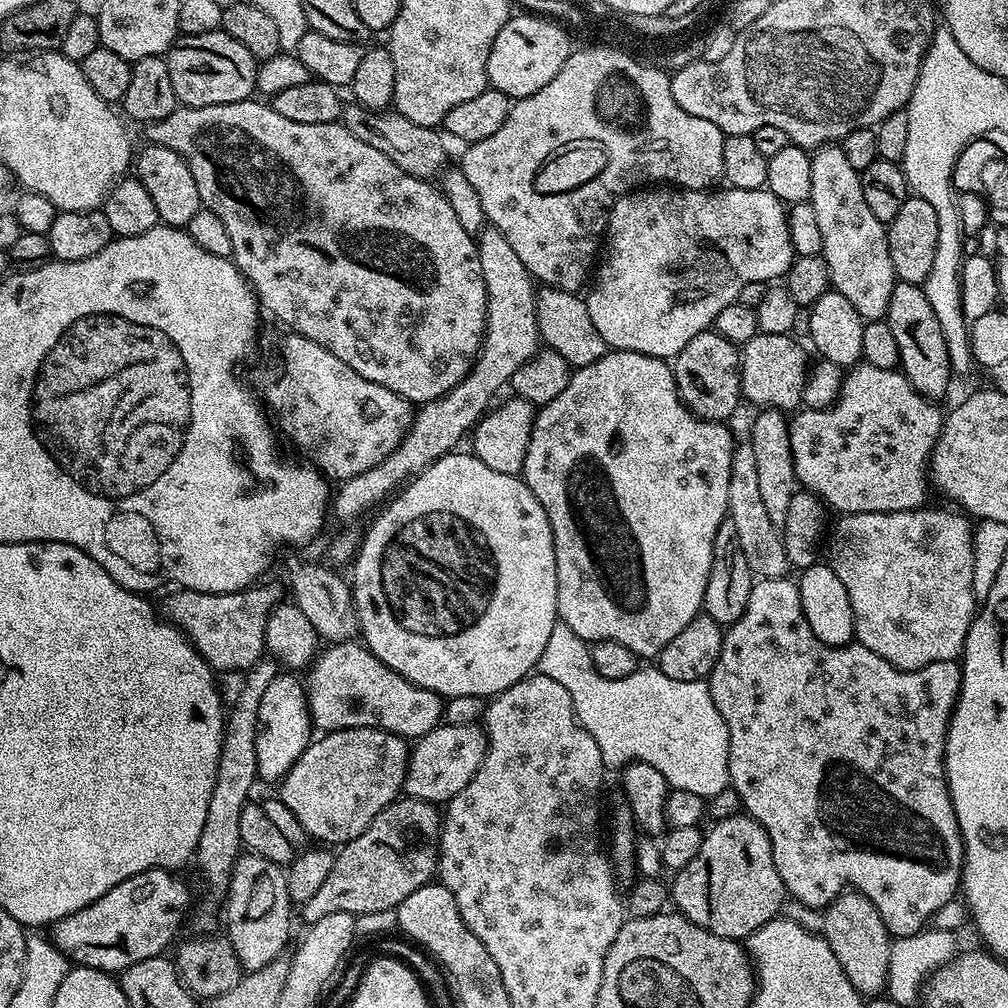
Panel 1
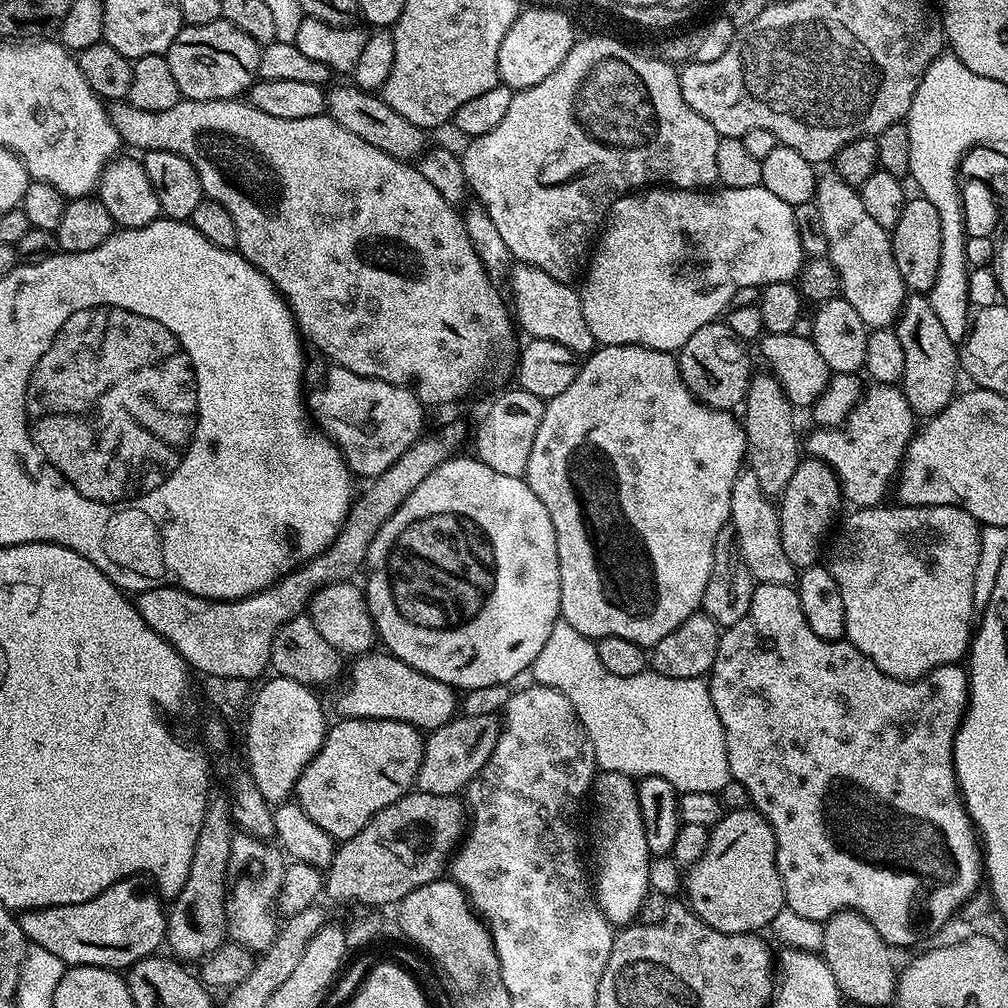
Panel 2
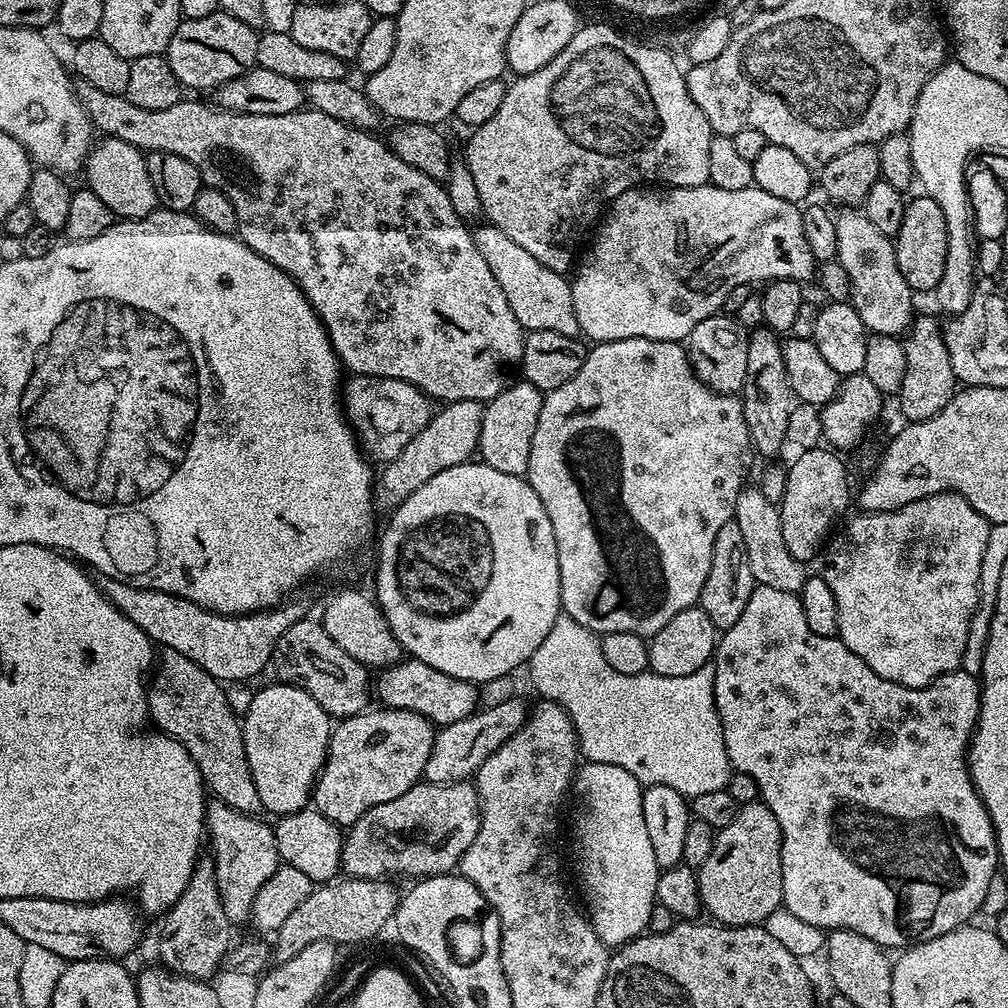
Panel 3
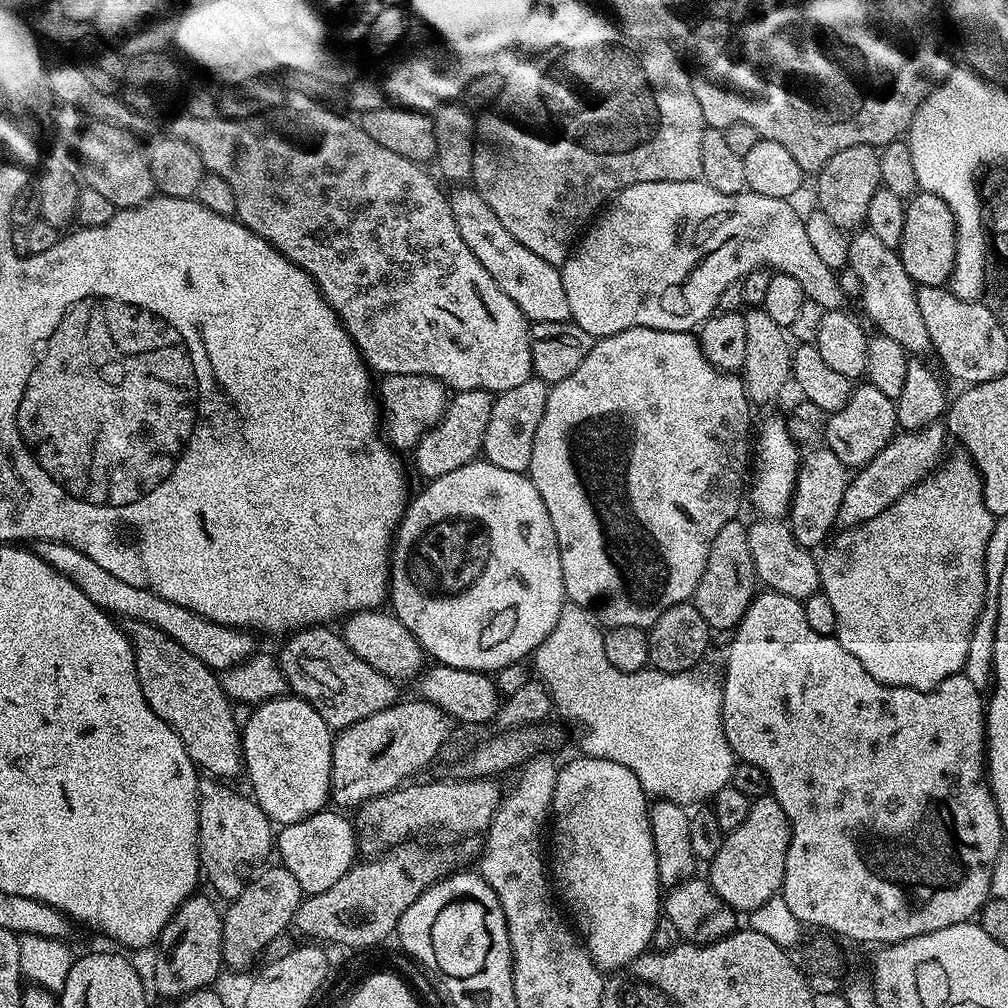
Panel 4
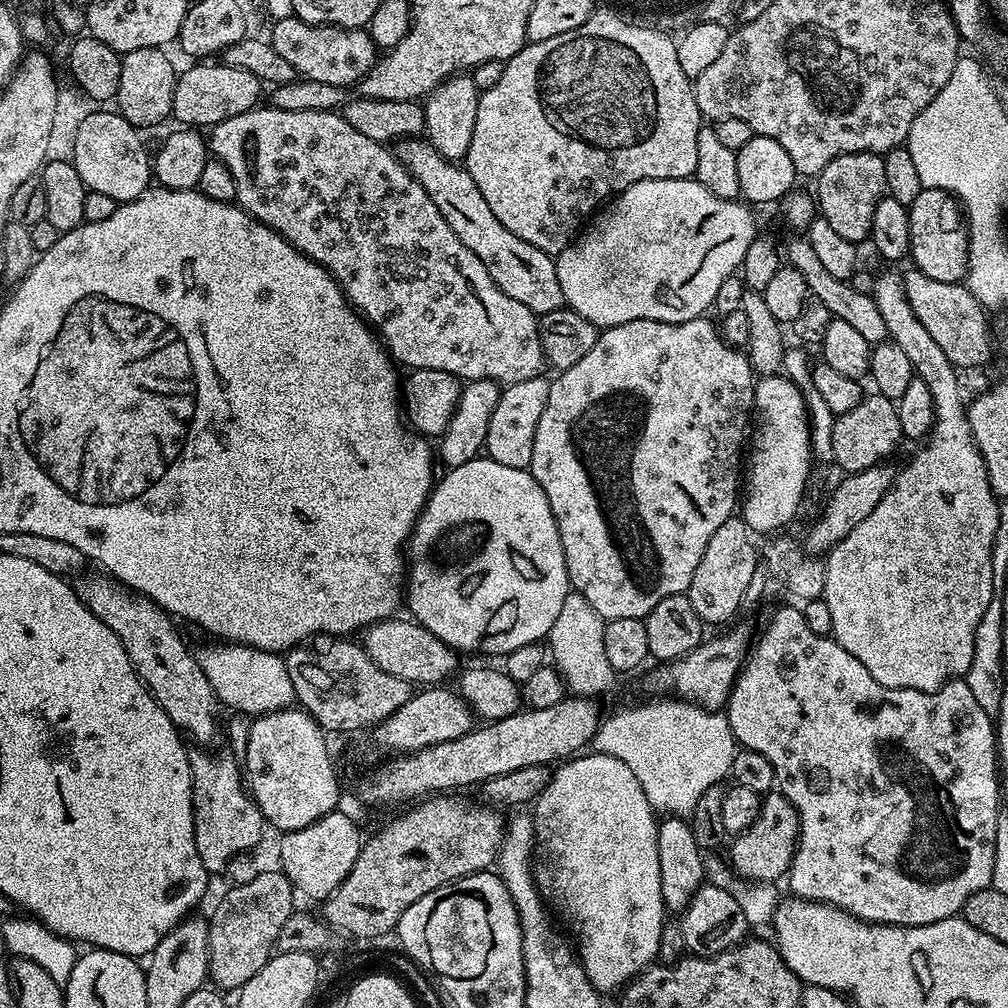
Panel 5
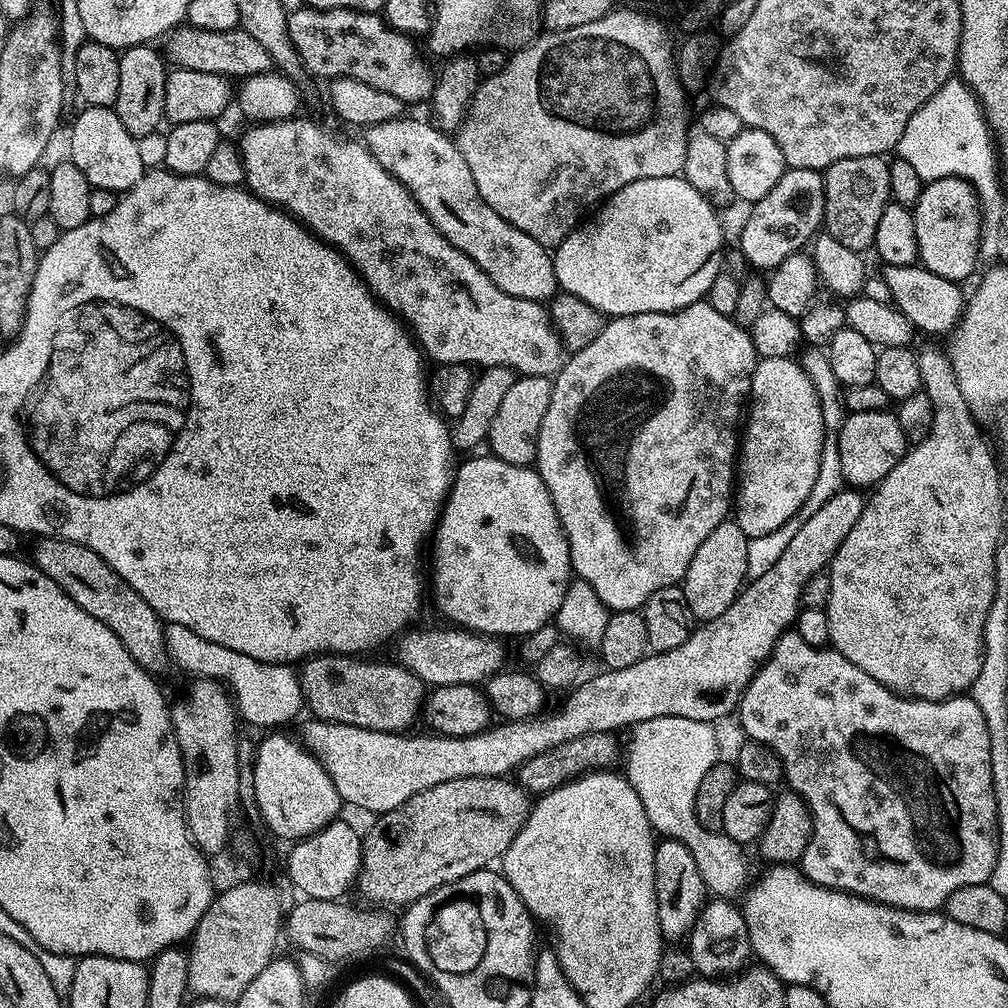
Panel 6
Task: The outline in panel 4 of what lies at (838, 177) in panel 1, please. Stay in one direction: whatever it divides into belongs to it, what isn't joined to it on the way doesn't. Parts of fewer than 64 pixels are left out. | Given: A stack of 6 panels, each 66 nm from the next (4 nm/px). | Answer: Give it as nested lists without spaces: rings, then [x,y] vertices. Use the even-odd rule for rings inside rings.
[[[857,231],[848,242],[847,267],[858,274],[861,282],[858,304],[864,307],[869,320],[867,323],[872,323],[879,335],[894,338],[894,342],[898,342],[909,354],[924,354],[920,352],[932,348],[926,322],[922,322],[922,310],[918,310],[918,286],[910,274],[906,274],[906,266],[902,266],[897,249],[883,245],[870,231]]]

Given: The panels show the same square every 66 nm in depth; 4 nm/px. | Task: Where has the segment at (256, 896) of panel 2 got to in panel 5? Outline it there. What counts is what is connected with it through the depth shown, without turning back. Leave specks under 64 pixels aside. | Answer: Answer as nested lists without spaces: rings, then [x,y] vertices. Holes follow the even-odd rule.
[[[208,750],[189,751],[188,761],[192,771],[192,813],[194,814],[194,842],[198,846],[198,858],[210,873],[220,872],[239,852],[248,852],[264,836],[266,821],[255,800],[242,787],[242,768],[228,756],[211,756]]]

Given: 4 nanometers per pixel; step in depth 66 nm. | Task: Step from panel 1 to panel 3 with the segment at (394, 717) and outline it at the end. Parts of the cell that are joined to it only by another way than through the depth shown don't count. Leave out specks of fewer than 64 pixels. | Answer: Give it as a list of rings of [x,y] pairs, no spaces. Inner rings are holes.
[[[411,658],[401,659],[399,664],[385,668],[375,677],[374,692],[380,695],[379,703],[385,708],[410,710],[414,714],[422,714],[433,726],[443,726],[462,722],[462,718],[472,715],[478,708],[478,688],[469,680],[450,678],[450,674],[442,674],[442,670],[434,670],[434,666],[426,666],[426,662]]]

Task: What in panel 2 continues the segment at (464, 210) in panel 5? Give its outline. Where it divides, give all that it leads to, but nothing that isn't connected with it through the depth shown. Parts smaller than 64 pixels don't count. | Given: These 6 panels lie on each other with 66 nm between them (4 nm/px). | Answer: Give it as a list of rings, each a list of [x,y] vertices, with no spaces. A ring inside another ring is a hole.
[[[513,263],[510,268],[512,276],[512,300],[516,303],[514,320],[529,333],[534,340],[562,342],[571,352],[588,354],[597,347],[594,334],[590,334],[590,326],[586,326],[586,318],[582,318],[582,302],[580,293],[571,283],[550,278],[546,270],[538,270],[529,264]]]

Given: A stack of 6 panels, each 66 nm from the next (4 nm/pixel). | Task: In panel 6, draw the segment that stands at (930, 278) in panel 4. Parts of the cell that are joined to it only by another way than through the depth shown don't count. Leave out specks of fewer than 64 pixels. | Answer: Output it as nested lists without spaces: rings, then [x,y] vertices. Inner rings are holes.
[[[958,176],[927,181],[912,217],[918,242],[916,255],[922,267],[947,280],[964,282],[975,270],[976,259],[982,255],[980,206],[976,189]]]

